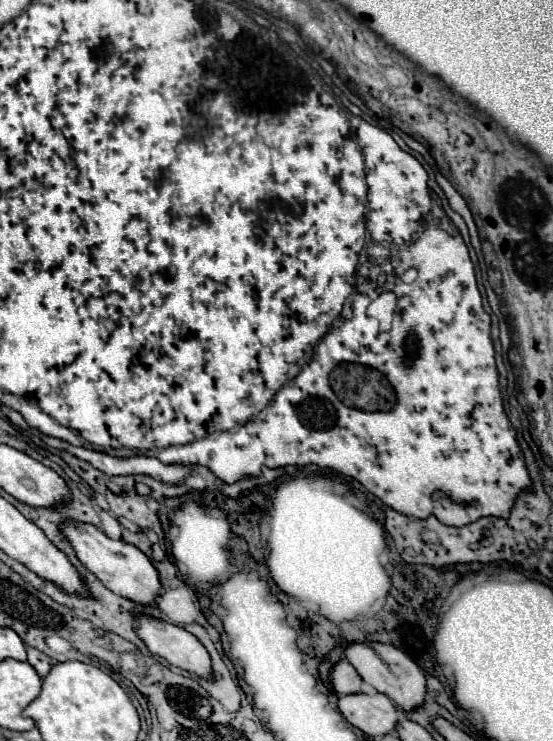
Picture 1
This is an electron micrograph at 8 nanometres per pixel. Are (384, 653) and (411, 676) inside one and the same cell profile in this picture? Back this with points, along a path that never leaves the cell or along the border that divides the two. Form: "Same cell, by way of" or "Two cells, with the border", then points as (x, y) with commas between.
Same cell, by way of (404, 664)

